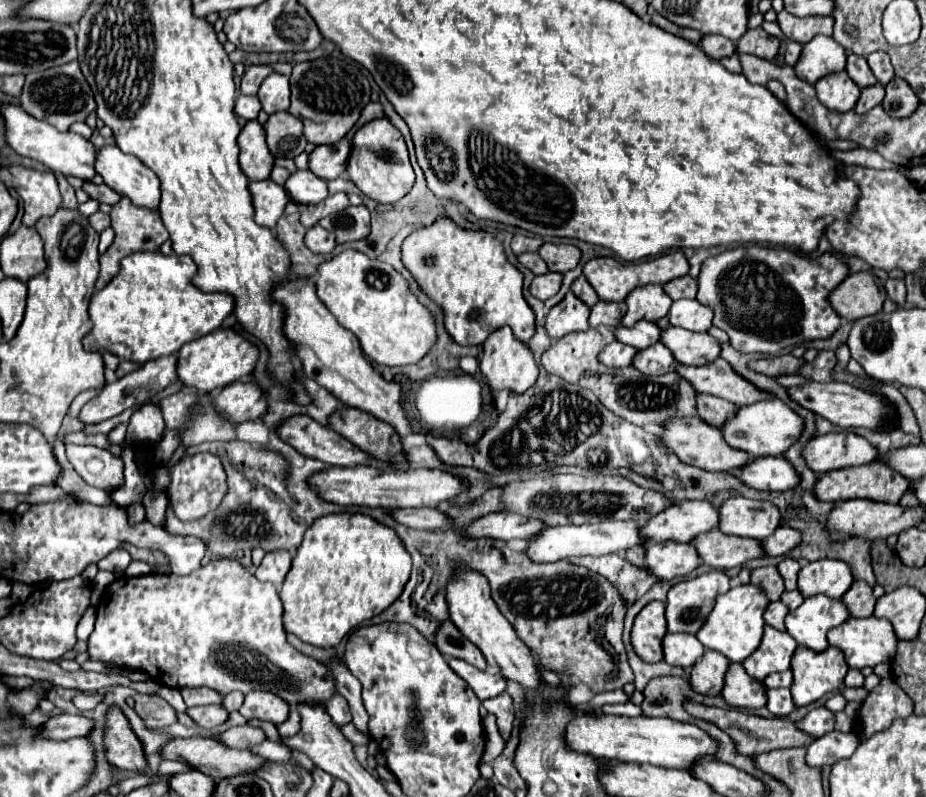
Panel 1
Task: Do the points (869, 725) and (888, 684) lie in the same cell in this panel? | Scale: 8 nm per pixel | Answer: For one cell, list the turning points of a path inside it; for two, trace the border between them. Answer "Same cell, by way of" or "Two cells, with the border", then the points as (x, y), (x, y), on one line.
Same cell, by way of (873, 711)

